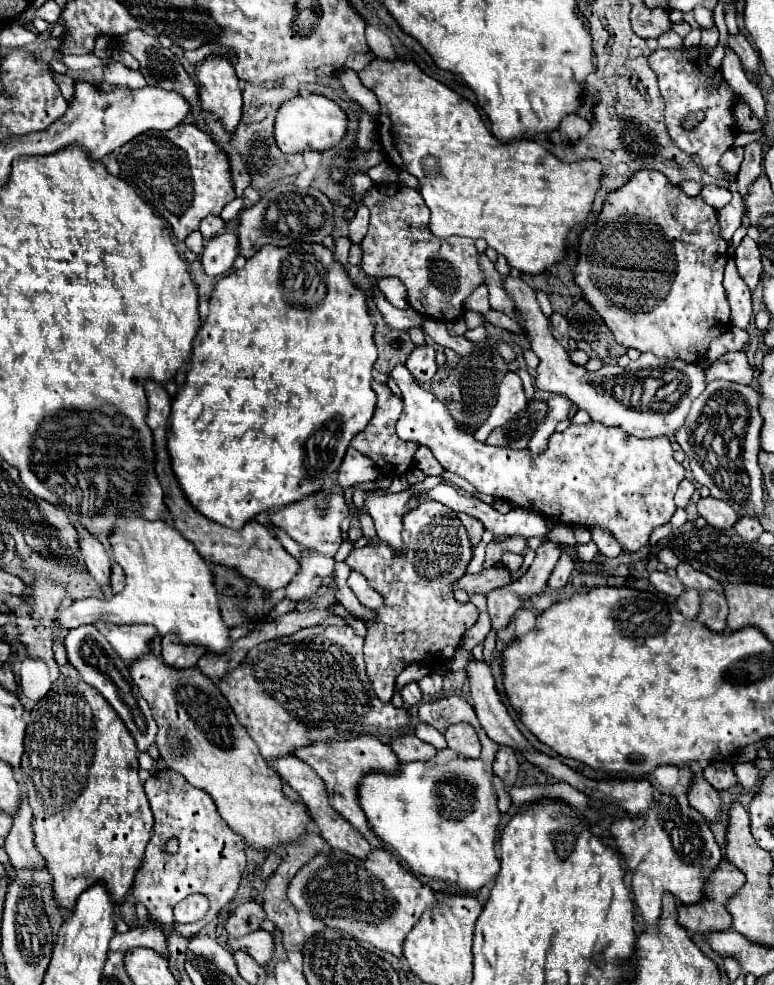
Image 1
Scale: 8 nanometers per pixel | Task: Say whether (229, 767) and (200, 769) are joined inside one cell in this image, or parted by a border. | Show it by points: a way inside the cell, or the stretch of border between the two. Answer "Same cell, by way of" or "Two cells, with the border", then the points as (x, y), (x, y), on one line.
Same cell, by way of (202, 771)

